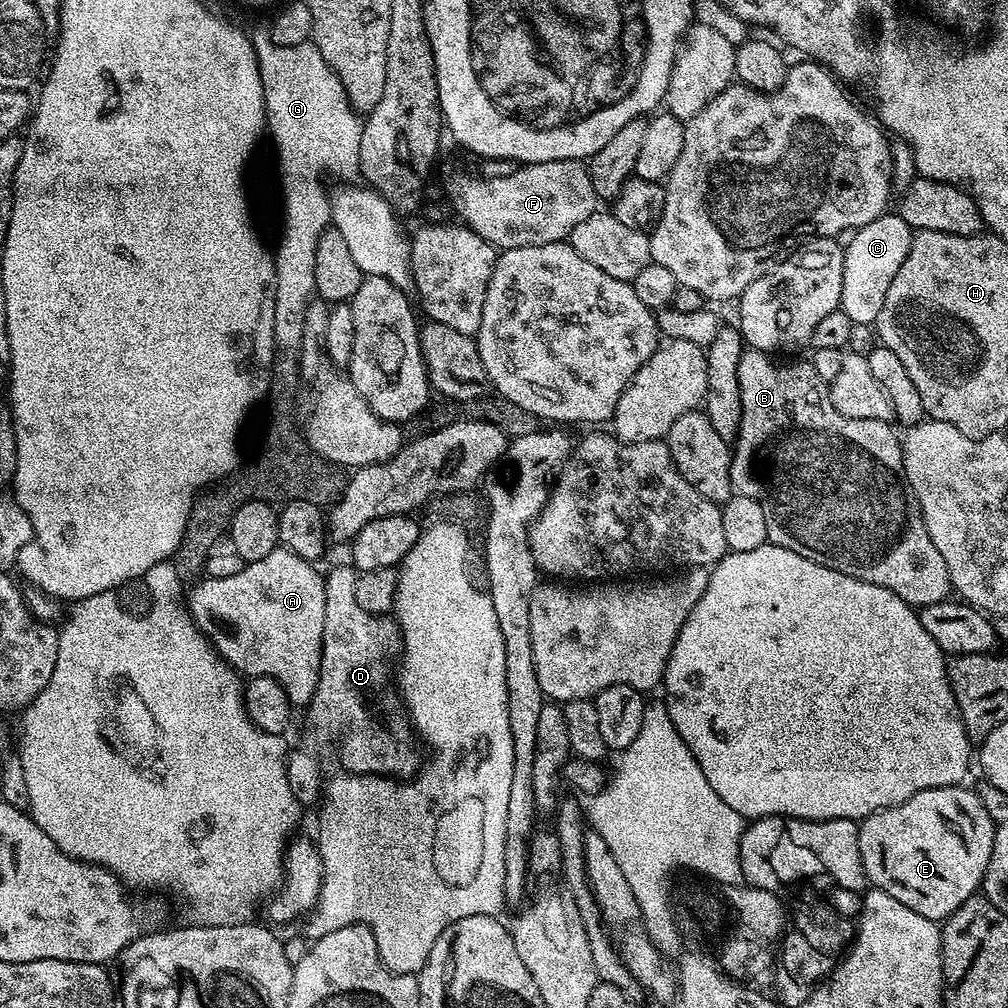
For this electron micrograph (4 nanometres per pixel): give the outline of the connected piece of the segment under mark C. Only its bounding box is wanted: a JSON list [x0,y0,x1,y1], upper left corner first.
[839,212,913,326]

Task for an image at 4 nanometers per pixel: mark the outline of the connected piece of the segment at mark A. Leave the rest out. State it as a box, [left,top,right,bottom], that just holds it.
[186,546,326,710]

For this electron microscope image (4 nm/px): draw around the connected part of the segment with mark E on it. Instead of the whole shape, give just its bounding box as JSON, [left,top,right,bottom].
[858,786,997,922]

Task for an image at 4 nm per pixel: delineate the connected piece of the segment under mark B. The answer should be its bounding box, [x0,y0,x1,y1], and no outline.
[732,350,954,610]

